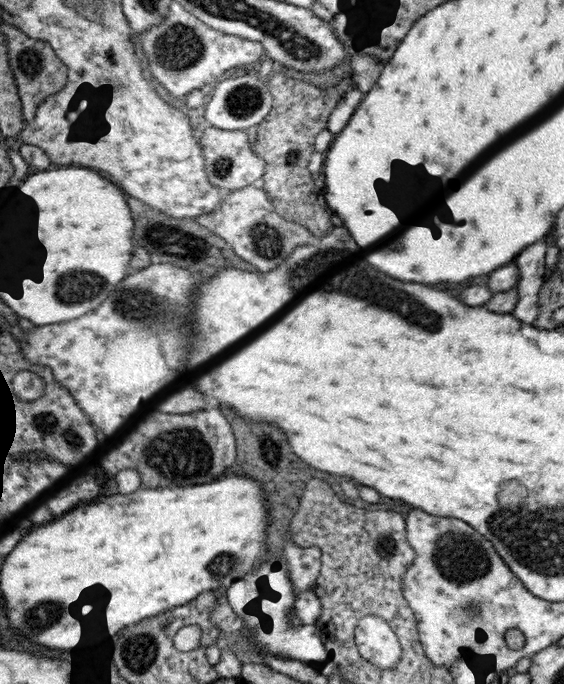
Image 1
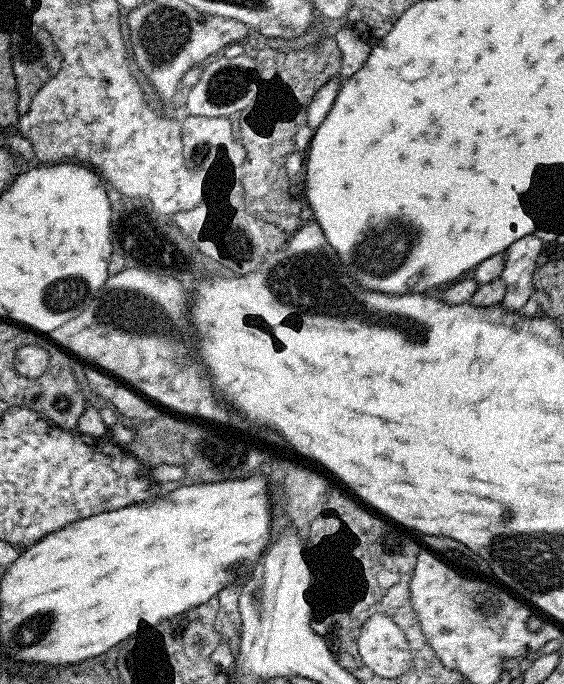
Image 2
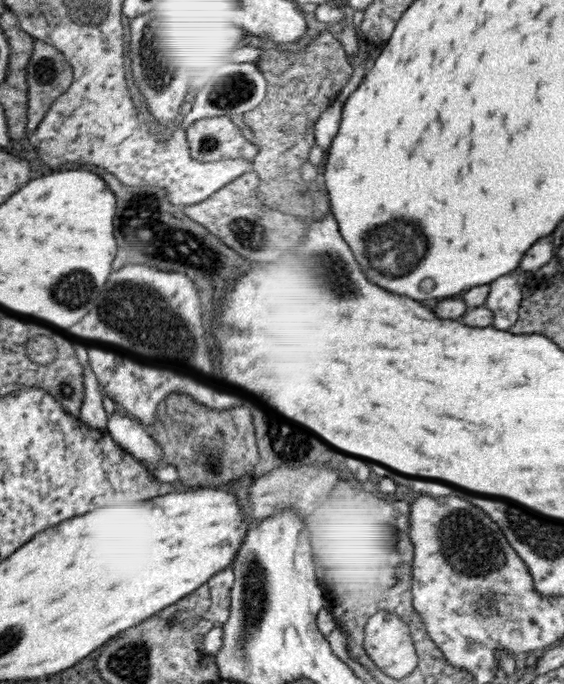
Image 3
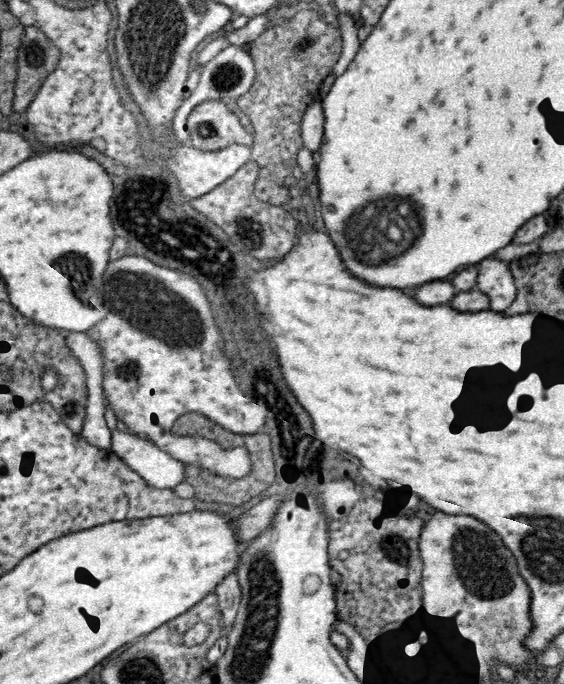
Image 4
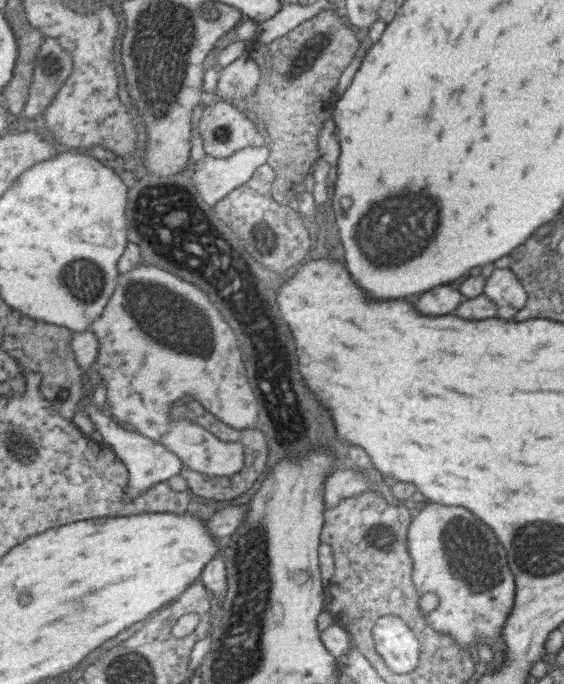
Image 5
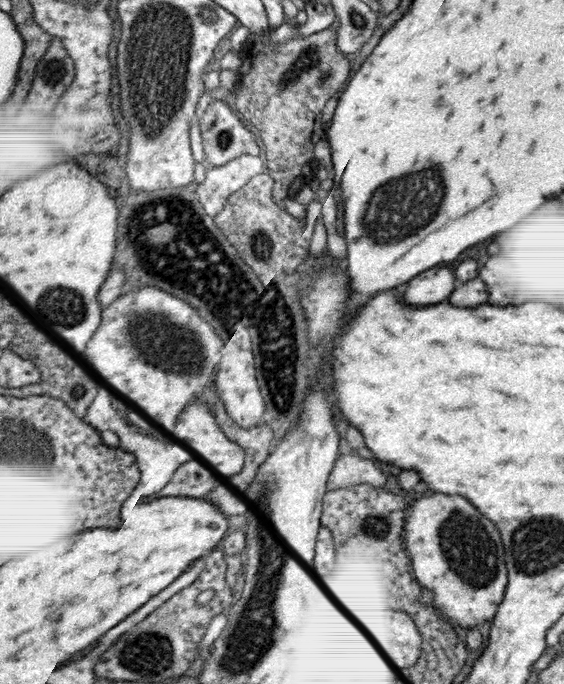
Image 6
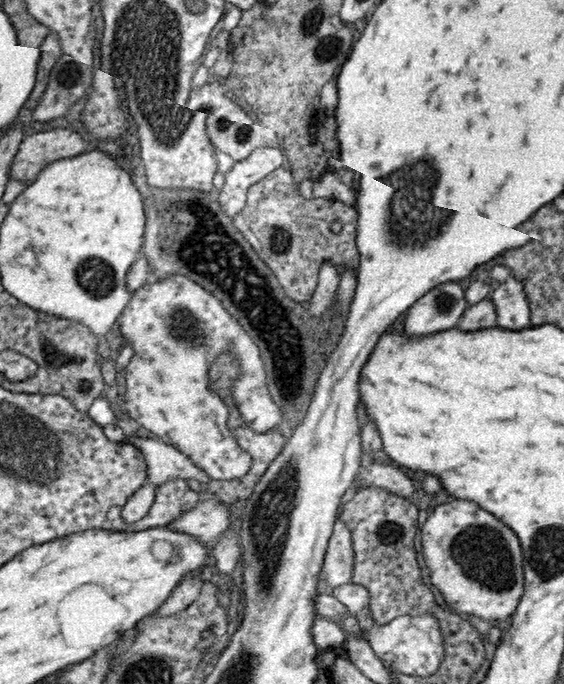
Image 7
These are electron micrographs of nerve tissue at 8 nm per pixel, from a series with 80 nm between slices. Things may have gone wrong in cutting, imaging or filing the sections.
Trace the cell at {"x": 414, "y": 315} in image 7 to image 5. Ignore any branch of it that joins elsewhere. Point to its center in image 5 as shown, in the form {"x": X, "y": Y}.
{"x": 441, "y": 300}

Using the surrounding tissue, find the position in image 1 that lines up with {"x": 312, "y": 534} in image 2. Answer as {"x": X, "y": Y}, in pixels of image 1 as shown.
{"x": 295, "y": 533}

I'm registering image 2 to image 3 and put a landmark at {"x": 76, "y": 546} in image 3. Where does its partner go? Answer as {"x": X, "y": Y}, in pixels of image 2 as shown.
{"x": 86, "y": 544}

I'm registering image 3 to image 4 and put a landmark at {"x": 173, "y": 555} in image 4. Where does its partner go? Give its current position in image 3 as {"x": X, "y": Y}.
{"x": 164, "y": 541}

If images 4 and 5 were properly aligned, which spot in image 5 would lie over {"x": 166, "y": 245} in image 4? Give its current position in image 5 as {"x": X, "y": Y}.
{"x": 177, "y": 251}

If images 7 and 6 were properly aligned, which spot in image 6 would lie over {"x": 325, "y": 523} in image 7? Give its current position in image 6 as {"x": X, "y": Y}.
{"x": 310, "y": 513}

